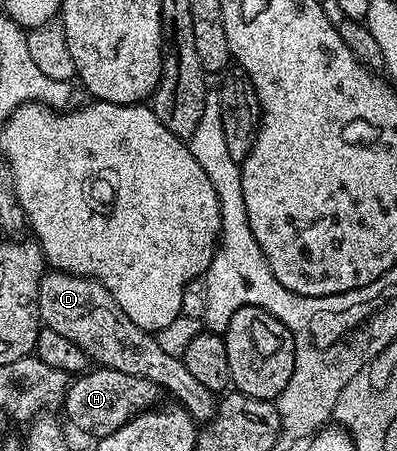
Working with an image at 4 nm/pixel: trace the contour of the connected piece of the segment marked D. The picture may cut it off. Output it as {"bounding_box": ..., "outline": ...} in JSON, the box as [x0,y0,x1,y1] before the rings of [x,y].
{"bounding_box":[39,269,218,424],"outline":[[[54,269],[40,275],[39,321],[43,327],[53,329],[53,333],[61,333],[61,337],[73,341],[73,345],[85,352],[92,364],[108,367],[117,373],[129,373],[133,377],[145,377],[164,392],[169,391],[176,398],[174,400],[189,412],[196,424],[210,424],[218,411],[216,392],[205,388],[186,369],[180,356],[162,349],[152,332],[133,325],[133,321],[125,317],[121,305],[117,305],[109,289],[105,289],[105,285],[95,279]]]}

